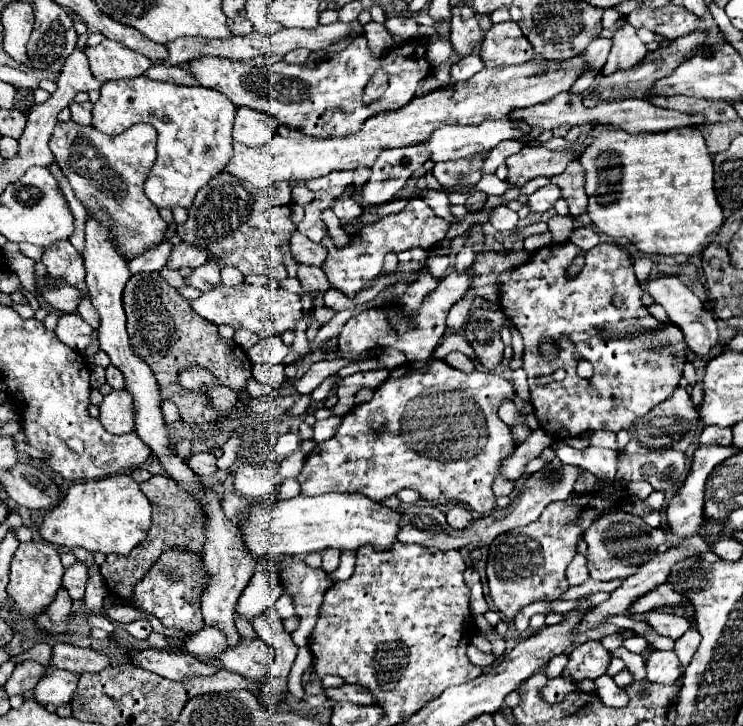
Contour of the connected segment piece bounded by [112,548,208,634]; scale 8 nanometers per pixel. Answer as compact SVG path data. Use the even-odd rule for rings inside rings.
M168 548L160 554L160 558L152 564L148 574L136 584L132 598L118 598L112 596L116 606L132 606L144 614L158 618L166 628L178 628L188 634L196 634L204 628L202 612L200 612L200 598L206 588L208 568L202 562L202 554L194 554L190 550Z

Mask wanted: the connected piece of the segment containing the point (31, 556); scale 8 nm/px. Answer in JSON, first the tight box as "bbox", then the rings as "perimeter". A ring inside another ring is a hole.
{"bbox":[6,540,64,618],"perimeter":[[[42,540],[19,544],[10,564],[10,582],[6,586],[8,596],[14,600],[14,612],[26,618],[36,618],[38,614],[46,612],[46,608],[52,604],[60,588],[62,576],[64,576],[64,566],[60,562],[58,550],[52,544],[46,544]]]}

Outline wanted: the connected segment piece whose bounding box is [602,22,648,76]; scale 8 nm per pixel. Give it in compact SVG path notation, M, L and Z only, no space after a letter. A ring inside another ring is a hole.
M624 22L612 36L612 50L608 56L608 62L602 68L602 74L610 76L616 70L628 70L636 64L642 62L646 56L646 46L644 42L636 36L636 28Z

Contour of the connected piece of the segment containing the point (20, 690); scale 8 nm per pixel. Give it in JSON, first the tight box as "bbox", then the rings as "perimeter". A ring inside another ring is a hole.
{"bbox":[4,662,46,696],"perimeter":[[[24,662],[24,664],[14,668],[14,672],[12,672],[10,680],[6,682],[4,690],[8,692],[8,696],[16,696],[16,694],[22,696],[38,684],[38,680],[44,676],[44,672],[46,672],[46,668],[42,664]]]}

